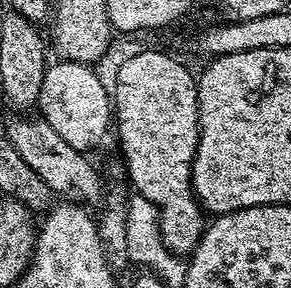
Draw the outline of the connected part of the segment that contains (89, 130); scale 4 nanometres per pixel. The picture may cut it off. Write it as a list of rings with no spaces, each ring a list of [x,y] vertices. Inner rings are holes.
[[[51,62],[44,73],[44,85],[40,85],[38,98],[41,118],[46,119],[72,149],[83,153],[96,146],[112,127],[112,95],[94,70],[85,63]]]

